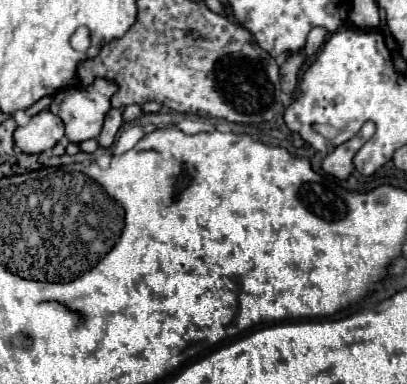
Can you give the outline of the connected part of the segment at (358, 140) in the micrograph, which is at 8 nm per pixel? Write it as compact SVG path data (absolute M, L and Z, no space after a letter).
M370 121L364 123L364 127L360 129L360 133L354 139L338 145L332 153L328 153L328 157L322 161L322 171L340 179L340 181L348 179L350 173L354 171L352 159L354 159L356 151L374 135L374 131L376 131L374 123L370 123Z

